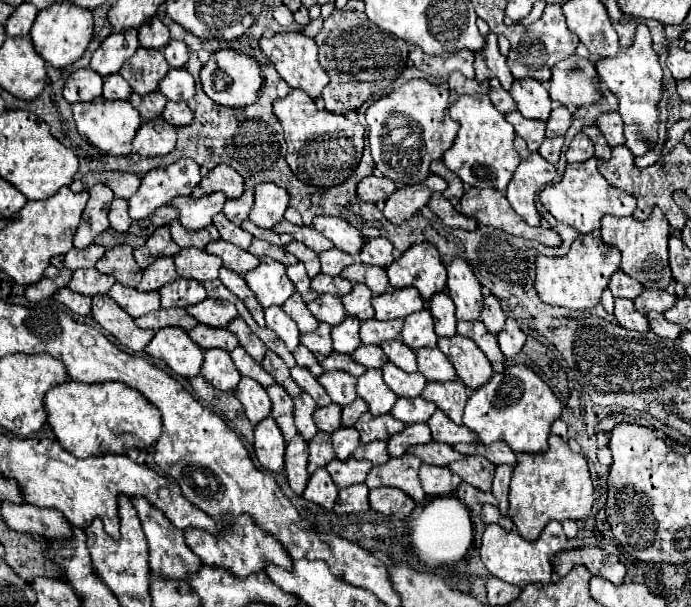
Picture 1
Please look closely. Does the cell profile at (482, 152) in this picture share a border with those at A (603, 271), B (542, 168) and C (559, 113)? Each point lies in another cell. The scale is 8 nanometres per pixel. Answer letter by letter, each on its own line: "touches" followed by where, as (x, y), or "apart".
A: apart
B: touches (517, 165)
C: apart

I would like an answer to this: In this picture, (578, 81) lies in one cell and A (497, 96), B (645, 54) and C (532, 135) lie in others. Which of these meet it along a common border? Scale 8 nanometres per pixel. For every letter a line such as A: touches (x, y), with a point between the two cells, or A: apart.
A: apart
B: touches (597, 74)
C: apart

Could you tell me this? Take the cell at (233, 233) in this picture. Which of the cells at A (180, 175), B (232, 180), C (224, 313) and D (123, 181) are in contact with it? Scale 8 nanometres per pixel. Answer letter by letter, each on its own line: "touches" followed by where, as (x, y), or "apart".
A: apart
B: apart
C: apart
D: apart

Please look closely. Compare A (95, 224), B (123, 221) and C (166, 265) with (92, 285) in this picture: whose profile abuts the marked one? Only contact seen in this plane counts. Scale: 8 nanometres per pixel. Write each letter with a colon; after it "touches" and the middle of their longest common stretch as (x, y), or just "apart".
A: apart
B: apart
C: apart

